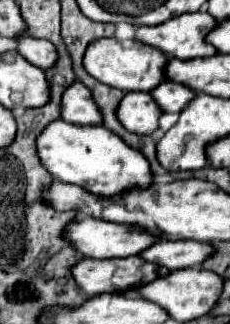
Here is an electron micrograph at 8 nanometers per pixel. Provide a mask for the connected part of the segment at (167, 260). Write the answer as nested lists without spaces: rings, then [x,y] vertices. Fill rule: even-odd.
[[[163,239],[141,253],[145,261],[163,265],[169,271],[179,271],[183,267],[199,267],[203,261],[207,261],[209,255],[211,255],[211,243],[169,241],[169,239]]]

